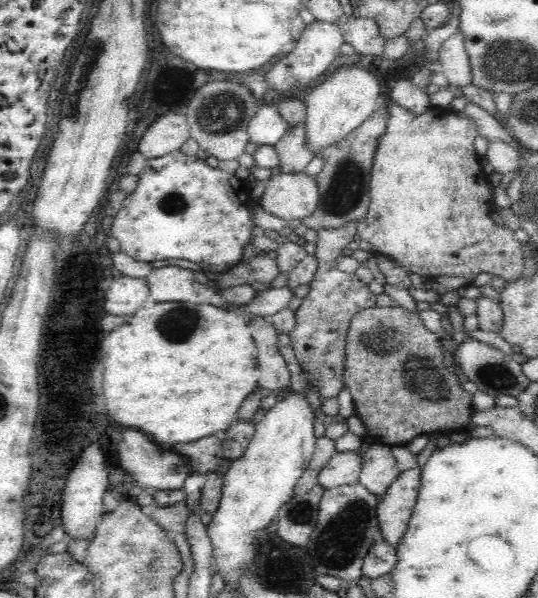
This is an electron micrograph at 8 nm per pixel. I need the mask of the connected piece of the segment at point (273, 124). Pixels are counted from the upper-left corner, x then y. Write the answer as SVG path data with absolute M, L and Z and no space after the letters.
M272 101L260 102L257 112L247 127L249 141L257 146L273 145L275 147L288 128L289 125L282 119L276 104Z

